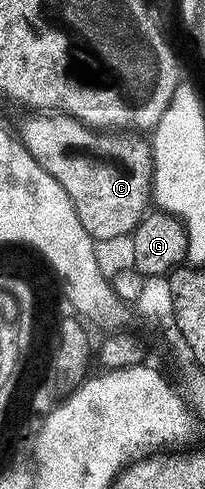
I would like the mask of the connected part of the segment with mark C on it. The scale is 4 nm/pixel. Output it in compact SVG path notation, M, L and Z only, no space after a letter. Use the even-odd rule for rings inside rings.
M61 112L28 116L17 129L19 139L36 162L61 182L91 239L106 242L119 236L130 237L153 200L151 176L155 163L150 143L134 131L96 130ZM63 144L67 144L67 152L63 152Z

